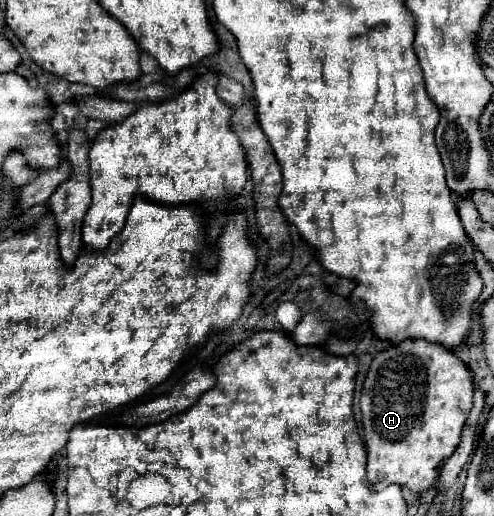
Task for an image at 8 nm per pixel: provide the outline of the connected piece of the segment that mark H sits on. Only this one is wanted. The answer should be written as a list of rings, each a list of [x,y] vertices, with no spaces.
[[[406,340],[376,354],[360,396],[372,488],[402,484],[412,494],[436,488],[444,460],[460,444],[460,432],[472,408],[472,390],[470,368],[440,344]]]

